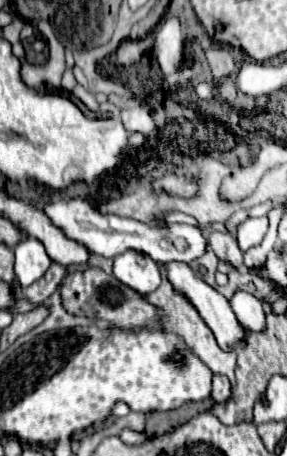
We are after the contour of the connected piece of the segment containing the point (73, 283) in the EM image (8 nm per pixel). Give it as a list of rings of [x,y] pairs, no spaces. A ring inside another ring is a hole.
[[[88,268],[84,272],[68,274],[62,282],[62,300],[64,300],[64,308],[76,316],[100,318],[100,320],[106,320],[112,326],[118,326],[124,330],[158,326],[156,310],[144,300],[144,296],[136,294],[132,288],[118,282],[114,276],[104,274],[98,268]]]

